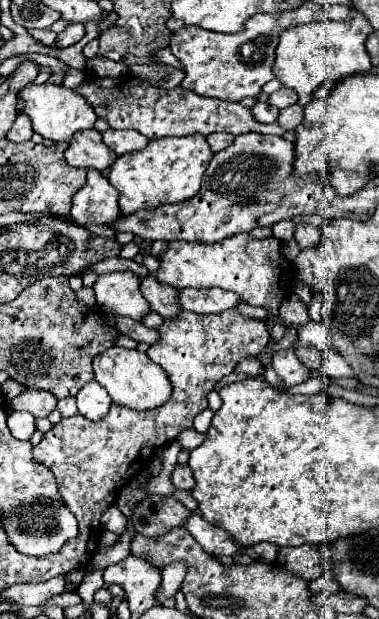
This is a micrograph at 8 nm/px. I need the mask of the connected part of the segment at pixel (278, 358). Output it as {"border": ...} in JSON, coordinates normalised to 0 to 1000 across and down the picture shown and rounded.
{"border":[[[773,561],[726,570],[715,590],[720,590],[720,599],[752,616],[757,625],[799,619],[821,609],[821,599],[810,593],[799,593],[799,586],[784,580]]]}

